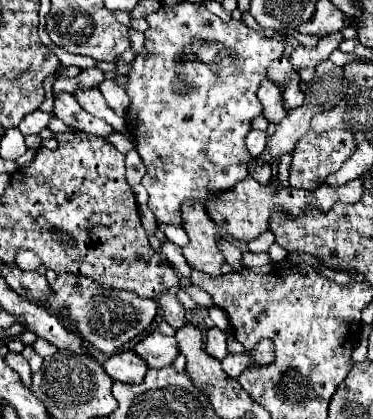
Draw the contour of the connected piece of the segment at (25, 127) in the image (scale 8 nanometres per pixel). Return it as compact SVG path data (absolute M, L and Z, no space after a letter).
M35 110L35 112L31 112L29 116L25 116L25 120L21 120L21 124L19 124L17 128L19 128L19 132L21 132L23 136L39 134L39 132L49 124L51 118L53 118L53 114L47 114L47 112L43 112L43 110Z

